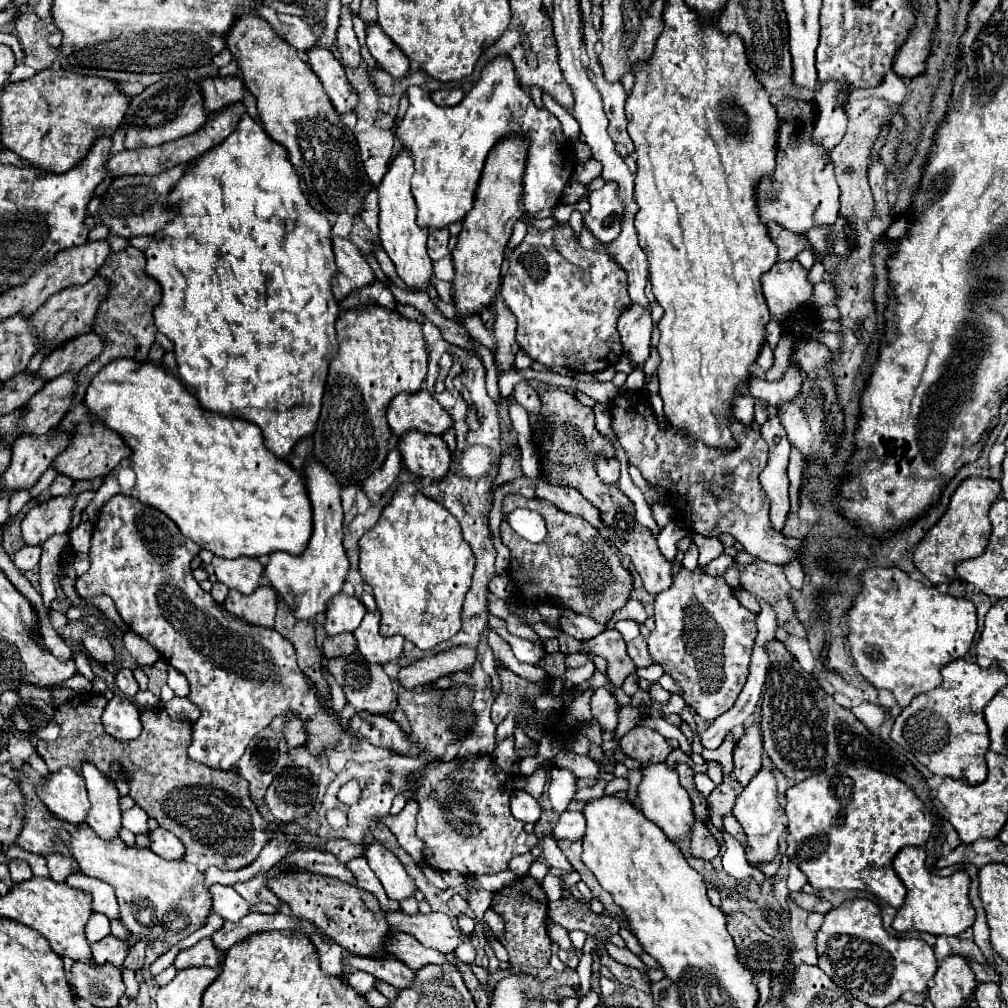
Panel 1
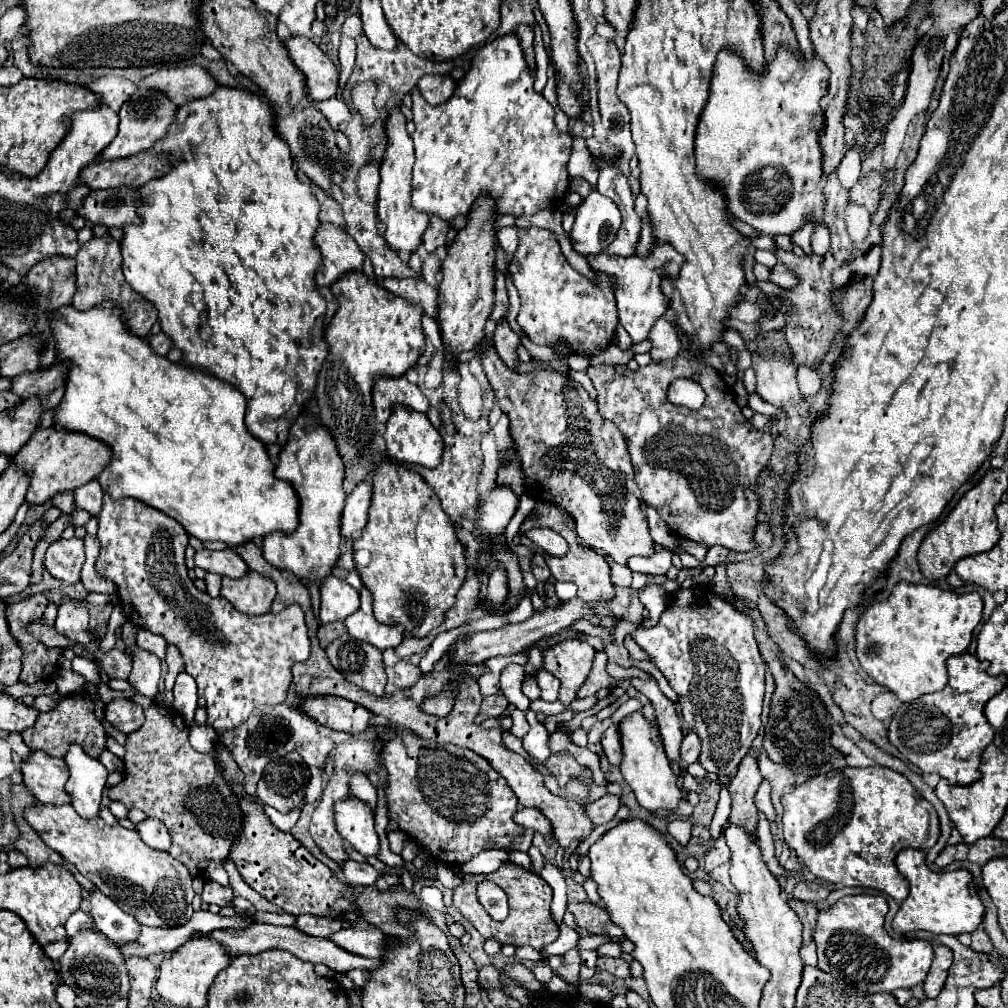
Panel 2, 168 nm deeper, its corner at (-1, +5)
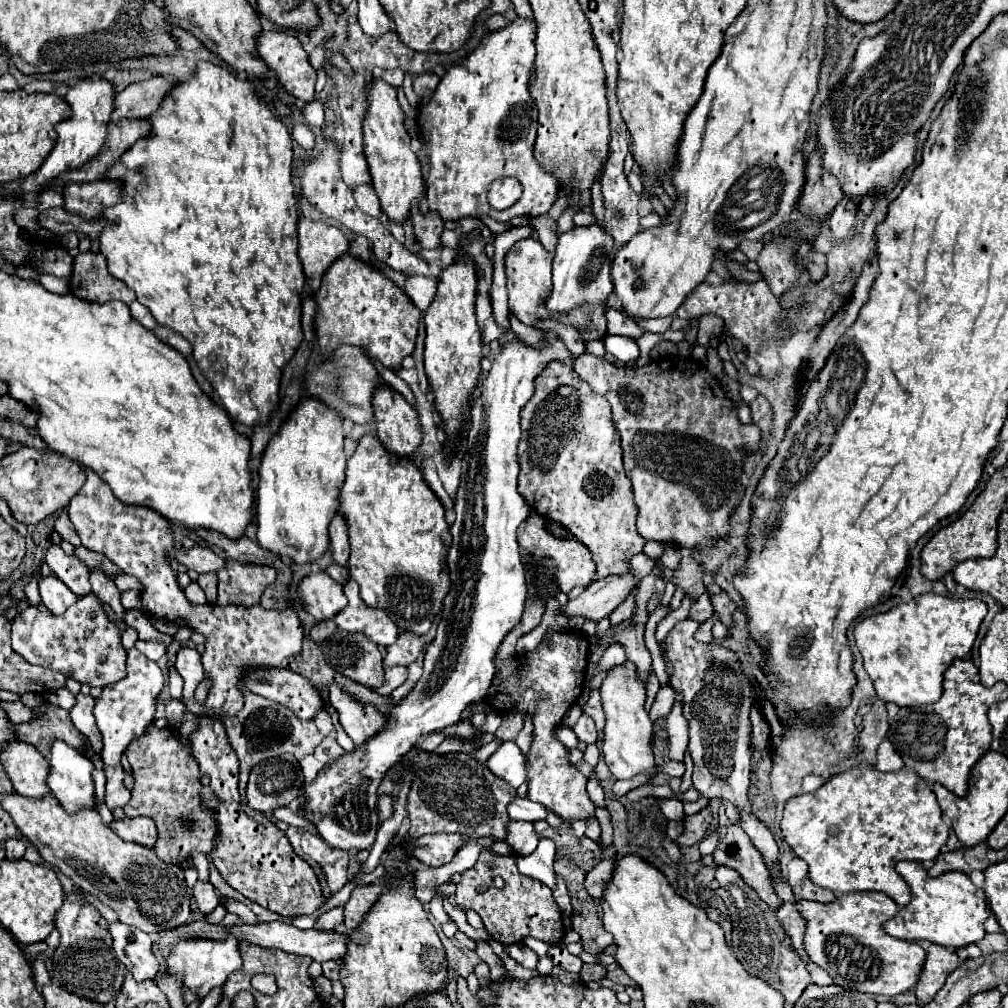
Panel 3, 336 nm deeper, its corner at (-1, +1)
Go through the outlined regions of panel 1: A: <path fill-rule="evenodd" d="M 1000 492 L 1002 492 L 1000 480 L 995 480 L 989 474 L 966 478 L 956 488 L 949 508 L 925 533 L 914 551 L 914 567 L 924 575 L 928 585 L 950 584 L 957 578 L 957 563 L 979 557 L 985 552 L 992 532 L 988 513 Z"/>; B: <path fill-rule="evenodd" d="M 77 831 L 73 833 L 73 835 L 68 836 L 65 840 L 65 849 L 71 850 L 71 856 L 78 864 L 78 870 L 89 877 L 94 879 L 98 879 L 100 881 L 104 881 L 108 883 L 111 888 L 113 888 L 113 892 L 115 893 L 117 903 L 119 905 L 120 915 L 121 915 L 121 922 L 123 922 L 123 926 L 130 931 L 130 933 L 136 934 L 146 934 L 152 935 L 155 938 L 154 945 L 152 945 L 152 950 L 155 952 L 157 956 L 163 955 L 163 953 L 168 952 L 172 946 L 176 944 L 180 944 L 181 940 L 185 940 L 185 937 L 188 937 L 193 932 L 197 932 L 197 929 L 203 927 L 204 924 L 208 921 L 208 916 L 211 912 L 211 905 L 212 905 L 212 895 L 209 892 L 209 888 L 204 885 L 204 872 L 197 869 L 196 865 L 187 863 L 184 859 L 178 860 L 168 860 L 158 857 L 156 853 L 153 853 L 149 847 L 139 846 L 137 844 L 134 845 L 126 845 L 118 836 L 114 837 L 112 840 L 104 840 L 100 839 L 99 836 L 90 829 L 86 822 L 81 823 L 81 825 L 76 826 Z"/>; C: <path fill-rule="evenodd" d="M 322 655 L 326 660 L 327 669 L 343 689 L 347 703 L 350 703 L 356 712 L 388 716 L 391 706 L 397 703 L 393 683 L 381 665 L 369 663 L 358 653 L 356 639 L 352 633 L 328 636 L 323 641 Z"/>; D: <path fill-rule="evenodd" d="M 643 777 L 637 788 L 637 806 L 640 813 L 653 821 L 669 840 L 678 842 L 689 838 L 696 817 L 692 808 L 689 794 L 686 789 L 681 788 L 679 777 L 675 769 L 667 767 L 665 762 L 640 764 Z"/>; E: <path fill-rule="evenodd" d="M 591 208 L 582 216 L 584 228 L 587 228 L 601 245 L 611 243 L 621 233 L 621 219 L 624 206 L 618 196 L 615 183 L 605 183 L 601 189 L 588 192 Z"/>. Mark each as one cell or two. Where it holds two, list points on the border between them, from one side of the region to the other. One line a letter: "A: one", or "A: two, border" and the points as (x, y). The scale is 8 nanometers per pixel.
A: one
B: one
C: two, border (356, 650), (347, 655), (331, 657), (326, 661)
D: one
E: one

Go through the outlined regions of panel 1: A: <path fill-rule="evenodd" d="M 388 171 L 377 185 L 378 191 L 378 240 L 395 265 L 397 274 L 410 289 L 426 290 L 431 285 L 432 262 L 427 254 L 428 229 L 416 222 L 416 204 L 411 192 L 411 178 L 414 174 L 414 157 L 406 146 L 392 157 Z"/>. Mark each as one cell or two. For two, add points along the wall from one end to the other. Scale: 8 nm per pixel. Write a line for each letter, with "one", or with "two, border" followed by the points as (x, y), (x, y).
A: one

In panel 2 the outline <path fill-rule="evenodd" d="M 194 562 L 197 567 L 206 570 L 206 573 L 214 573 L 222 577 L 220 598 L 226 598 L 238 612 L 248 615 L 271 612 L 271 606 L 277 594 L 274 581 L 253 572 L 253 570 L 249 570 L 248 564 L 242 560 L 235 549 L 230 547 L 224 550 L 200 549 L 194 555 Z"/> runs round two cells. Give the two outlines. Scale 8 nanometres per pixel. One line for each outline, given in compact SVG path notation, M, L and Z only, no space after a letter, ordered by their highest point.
M230 547L224 550L200 549L194 555L194 562L197 567L206 570L206 573L218 574L221 577L240 579L249 572L248 564Z
M249 570L240 579L222 577L220 598L224 597L238 612L248 615L268 614L276 597L274 581Z

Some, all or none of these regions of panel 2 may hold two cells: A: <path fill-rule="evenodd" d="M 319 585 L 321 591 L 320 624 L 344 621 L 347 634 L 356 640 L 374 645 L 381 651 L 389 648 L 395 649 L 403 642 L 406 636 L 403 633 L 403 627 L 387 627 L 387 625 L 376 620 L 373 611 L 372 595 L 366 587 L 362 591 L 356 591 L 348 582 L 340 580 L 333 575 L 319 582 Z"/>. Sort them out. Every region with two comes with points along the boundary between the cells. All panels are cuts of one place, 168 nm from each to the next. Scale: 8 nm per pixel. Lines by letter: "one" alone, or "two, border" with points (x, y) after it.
A: two, border (359, 591), (359, 607), (345, 621)

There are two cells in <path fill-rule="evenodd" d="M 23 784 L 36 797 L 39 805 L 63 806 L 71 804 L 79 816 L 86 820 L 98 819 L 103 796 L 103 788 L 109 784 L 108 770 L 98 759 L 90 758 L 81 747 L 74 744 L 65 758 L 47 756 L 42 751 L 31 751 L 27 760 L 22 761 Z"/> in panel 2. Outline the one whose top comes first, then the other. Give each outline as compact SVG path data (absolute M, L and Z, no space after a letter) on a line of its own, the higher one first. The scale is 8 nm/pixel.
M76 744L70 746L64 760L70 772L65 788L72 798L71 806L86 820L98 819L103 788L109 784L108 770Z
M31 751L27 760L22 761L21 773L23 784L36 797L39 805L63 806L72 803L65 788L70 772L64 758Z

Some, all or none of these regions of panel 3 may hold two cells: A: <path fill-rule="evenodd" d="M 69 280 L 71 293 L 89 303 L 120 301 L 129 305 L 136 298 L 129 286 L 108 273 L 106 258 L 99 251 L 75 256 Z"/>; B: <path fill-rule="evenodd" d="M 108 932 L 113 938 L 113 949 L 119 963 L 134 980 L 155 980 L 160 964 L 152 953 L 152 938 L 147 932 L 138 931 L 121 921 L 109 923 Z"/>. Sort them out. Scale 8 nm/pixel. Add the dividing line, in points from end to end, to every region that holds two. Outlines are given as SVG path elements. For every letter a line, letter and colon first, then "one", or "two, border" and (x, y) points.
A: one
B: one

